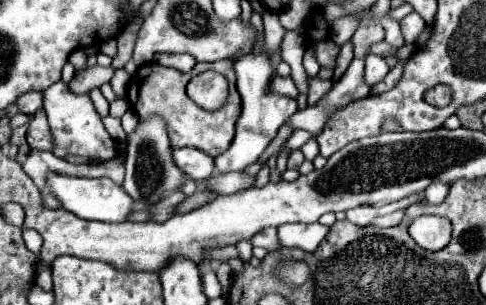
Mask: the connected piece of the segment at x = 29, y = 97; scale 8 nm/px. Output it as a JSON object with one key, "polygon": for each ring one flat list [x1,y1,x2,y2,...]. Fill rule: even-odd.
{"polygon":[[27,92,23,94,19,100,17,100,17,106,19,106,19,112,23,114,35,114,37,110,43,108,43,92]]}

